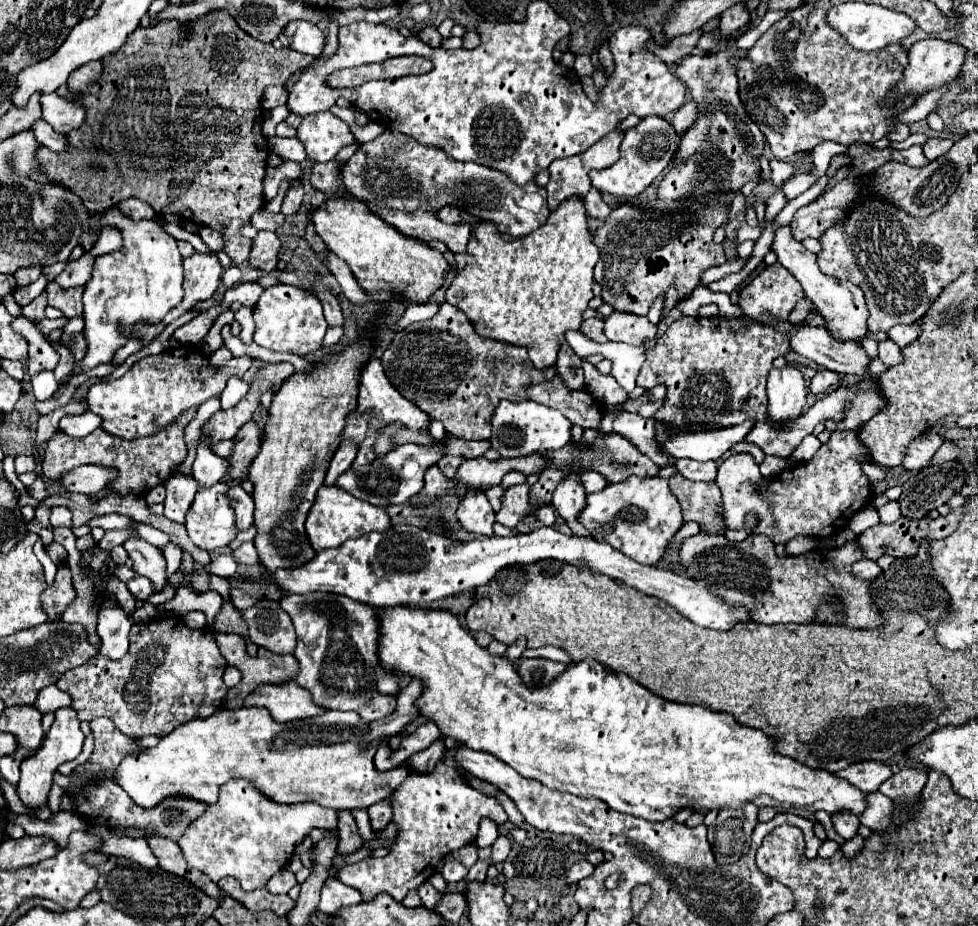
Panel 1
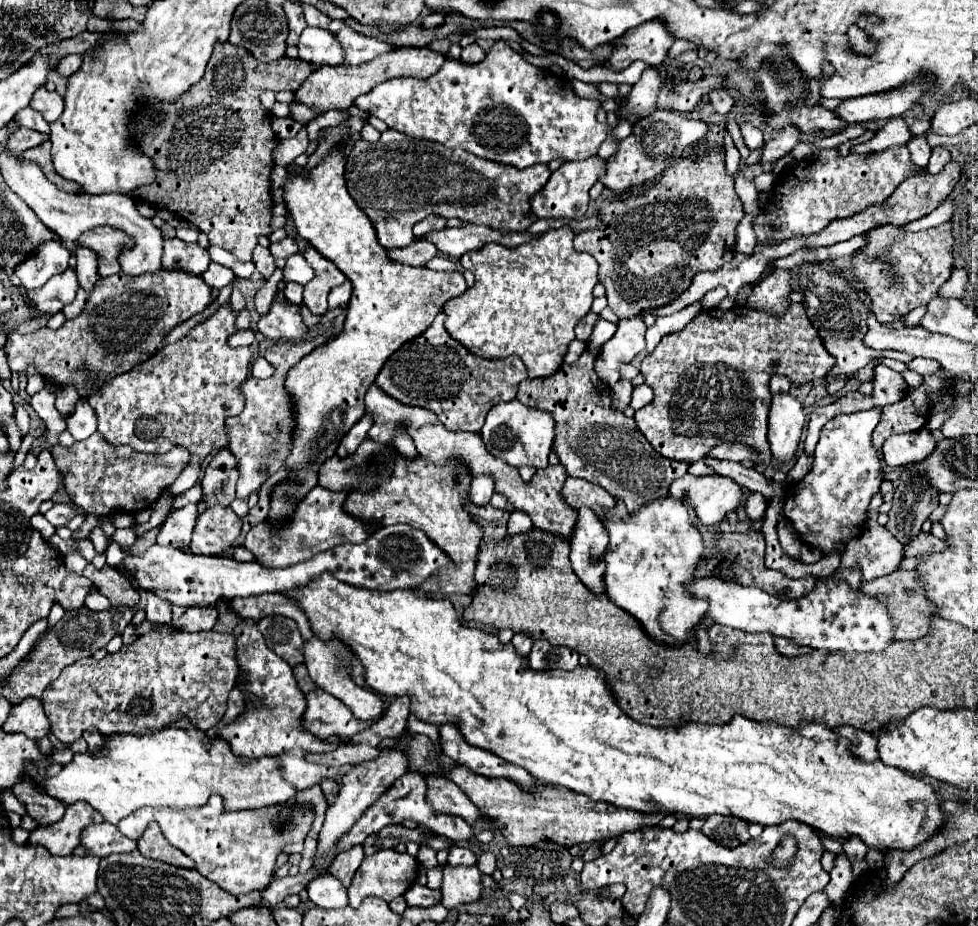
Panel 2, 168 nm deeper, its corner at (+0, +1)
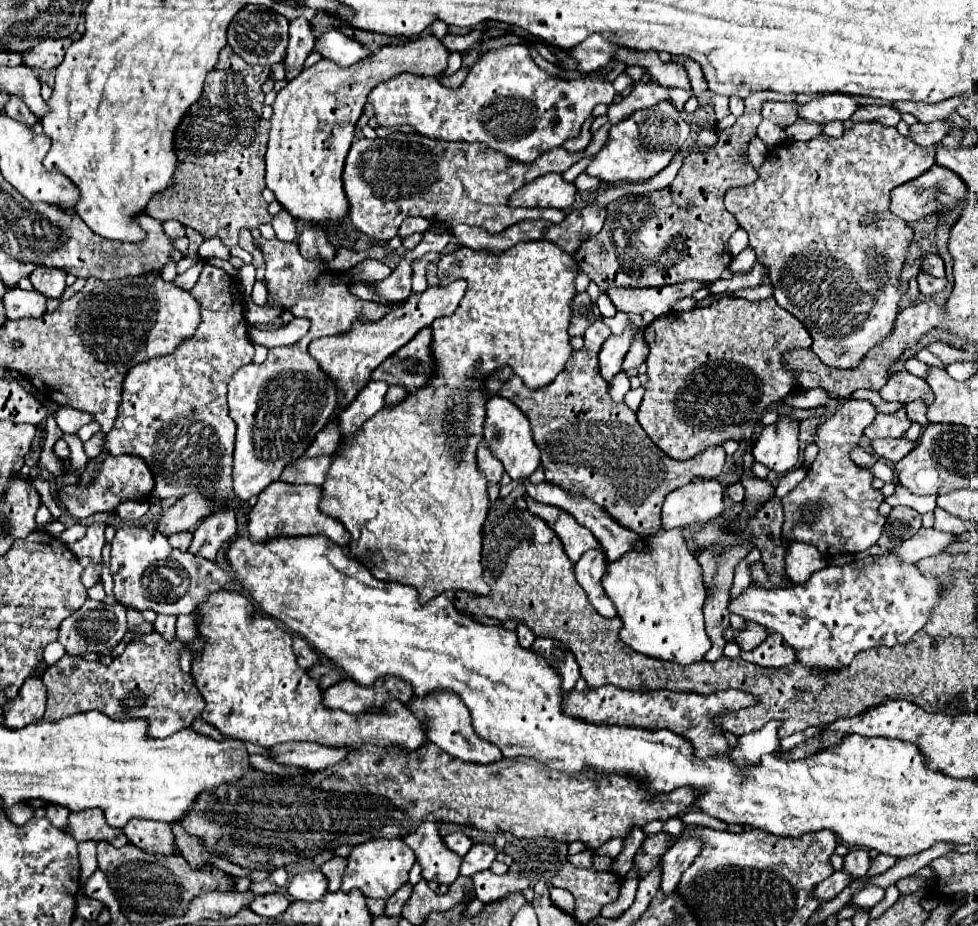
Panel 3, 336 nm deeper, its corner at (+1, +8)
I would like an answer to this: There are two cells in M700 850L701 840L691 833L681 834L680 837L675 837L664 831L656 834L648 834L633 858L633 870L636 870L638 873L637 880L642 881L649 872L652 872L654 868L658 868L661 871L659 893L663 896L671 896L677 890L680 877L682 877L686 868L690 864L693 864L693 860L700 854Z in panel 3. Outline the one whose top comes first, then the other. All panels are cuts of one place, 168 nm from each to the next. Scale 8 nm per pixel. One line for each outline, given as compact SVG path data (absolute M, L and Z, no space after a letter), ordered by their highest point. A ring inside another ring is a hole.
M664 831L648 834L633 858L633 870L638 873L637 880L642 881L649 872L658 868L661 856L678 840L679 837Z
M691 833L681 834L679 840L661 856L658 870L661 871L659 893L671 896L677 890L680 877L700 854L701 840Z

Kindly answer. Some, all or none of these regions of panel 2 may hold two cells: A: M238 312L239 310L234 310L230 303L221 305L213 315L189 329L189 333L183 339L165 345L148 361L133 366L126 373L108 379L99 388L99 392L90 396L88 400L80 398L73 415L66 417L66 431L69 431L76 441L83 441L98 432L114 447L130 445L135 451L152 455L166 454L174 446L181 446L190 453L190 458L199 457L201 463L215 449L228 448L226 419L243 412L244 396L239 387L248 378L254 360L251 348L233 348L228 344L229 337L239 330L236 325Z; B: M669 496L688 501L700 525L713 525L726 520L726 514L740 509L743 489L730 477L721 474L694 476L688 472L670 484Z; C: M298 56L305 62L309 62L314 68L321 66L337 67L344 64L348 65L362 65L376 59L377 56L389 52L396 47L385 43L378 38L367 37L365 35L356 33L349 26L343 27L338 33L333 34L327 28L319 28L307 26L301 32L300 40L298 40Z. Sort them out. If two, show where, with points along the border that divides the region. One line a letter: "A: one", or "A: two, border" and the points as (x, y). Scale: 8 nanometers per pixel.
A: two, border (88, 400), (87, 402), (96, 417), (98, 431)
B: one
C: two, border (336, 34), (336, 39), (344, 50), (346, 63)

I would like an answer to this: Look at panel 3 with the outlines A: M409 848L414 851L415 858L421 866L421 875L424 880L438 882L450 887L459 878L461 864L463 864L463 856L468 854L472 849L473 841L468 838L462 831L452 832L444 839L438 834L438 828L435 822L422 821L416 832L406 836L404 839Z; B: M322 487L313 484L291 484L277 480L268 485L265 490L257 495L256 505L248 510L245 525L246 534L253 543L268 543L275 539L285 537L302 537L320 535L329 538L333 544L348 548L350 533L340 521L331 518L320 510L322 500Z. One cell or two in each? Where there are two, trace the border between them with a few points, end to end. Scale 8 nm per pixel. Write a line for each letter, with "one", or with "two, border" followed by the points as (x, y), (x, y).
A: two, border (443, 839), (449, 849), (462, 857)
B: one

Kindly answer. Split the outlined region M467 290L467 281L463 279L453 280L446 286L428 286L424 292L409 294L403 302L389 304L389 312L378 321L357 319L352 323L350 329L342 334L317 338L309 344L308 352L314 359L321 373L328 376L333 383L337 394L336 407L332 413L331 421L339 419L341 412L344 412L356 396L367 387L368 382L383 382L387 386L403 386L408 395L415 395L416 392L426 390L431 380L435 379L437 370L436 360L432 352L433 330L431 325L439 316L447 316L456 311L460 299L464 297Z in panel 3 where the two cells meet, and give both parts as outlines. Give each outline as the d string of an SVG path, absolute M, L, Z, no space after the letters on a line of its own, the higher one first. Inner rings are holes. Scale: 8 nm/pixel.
M463 279L453 280L446 286L428 286L424 292L409 294L403 302L389 304L389 312L378 321L359 318L342 334L312 341L308 347L310 357L317 363L321 373L328 376L337 394L337 405L331 421L339 419L341 412L367 387L368 382L371 382L372 373L388 356L400 351L420 330L431 326L439 316L453 314L466 290L467 281Z
M423 328L400 351L377 366L371 380L387 386L403 386L408 395L426 390L435 379L436 360L432 352L433 330Z

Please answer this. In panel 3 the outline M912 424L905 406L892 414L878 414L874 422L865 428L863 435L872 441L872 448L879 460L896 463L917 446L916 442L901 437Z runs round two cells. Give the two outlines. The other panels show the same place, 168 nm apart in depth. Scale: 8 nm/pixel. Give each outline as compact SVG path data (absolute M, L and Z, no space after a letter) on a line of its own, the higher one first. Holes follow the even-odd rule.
M907 407L892 412L892 414L878 414L867 428L865 428L864 436L871 441L886 437L901 437L906 434L906 430L912 426L909 416L907 416Z
M902 437L879 438L871 443L877 458L888 463L900 461L901 458L907 456L917 446L916 442L905 440Z

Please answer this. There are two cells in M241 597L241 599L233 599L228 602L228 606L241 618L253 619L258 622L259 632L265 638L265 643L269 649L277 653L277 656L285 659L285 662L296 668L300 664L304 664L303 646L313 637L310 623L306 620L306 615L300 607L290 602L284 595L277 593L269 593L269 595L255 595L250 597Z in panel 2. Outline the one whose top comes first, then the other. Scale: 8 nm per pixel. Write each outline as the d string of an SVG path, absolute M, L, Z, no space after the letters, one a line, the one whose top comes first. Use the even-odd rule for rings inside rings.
M269 593L269 595L255 595L250 597L241 597L241 599L233 599L228 602L228 606L241 618L253 619L255 622L263 619L263 617L278 614L293 619L298 625L298 629L302 635L304 642L313 637L310 623L306 620L306 615L300 607L290 602L284 595L277 593Z
M272 614L259 620L258 628L265 638L267 647L277 653L277 656L285 659L291 668L304 664L302 650L304 641L293 619Z

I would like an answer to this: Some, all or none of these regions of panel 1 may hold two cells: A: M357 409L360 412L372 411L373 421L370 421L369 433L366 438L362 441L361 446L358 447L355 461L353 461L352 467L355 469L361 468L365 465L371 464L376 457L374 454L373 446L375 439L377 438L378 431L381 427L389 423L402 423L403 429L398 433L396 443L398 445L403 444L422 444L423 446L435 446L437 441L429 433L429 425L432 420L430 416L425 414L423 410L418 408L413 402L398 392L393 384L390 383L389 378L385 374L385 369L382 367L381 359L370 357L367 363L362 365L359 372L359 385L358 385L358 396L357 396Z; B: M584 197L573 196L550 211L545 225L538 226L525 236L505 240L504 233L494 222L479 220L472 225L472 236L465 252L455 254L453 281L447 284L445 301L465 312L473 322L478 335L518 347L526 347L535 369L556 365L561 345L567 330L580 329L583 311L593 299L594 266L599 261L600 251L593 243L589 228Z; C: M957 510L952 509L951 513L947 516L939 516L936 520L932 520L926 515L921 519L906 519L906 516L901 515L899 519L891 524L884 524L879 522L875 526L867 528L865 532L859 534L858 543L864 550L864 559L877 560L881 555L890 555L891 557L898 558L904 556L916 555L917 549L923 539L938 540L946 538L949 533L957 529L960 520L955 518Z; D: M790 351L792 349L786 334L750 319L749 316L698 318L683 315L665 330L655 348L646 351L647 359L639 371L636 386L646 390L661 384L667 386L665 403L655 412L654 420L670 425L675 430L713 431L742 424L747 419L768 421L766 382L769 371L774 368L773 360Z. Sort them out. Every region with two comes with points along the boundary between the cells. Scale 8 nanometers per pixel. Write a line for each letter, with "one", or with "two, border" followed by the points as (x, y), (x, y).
A: one
B: one
C: one
D: one

